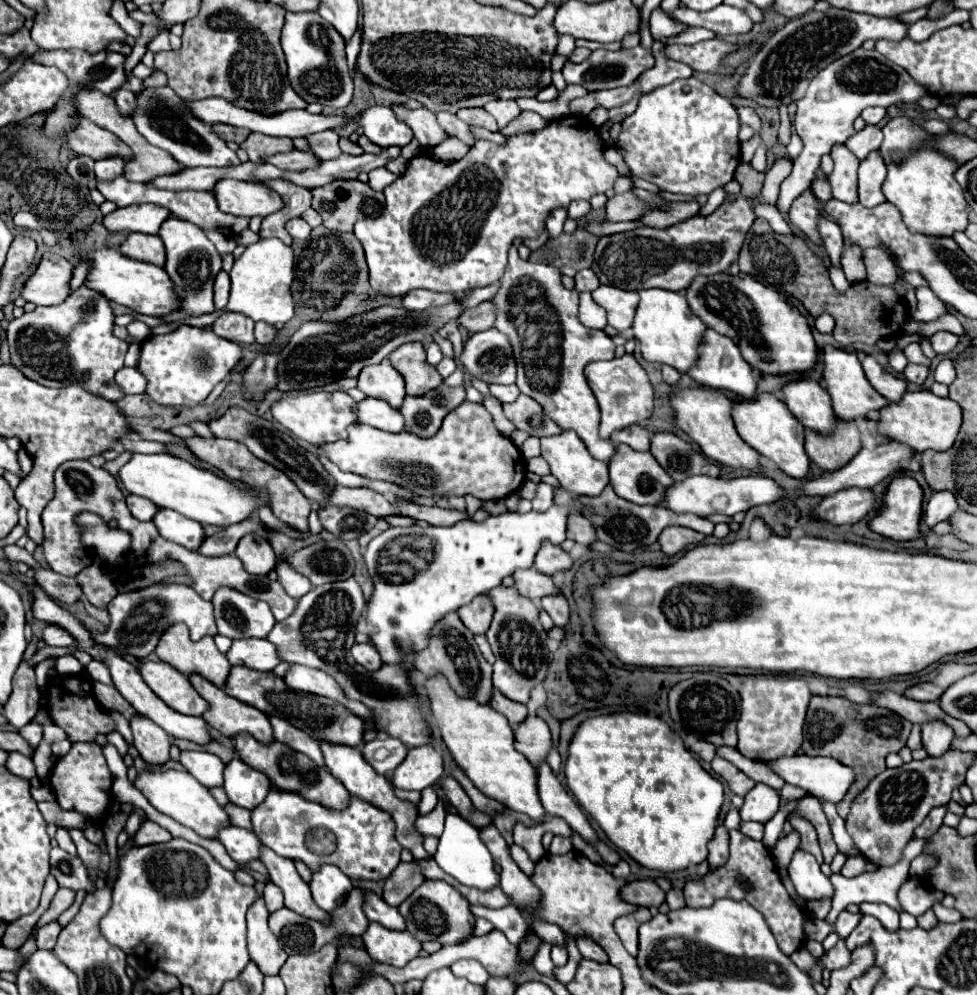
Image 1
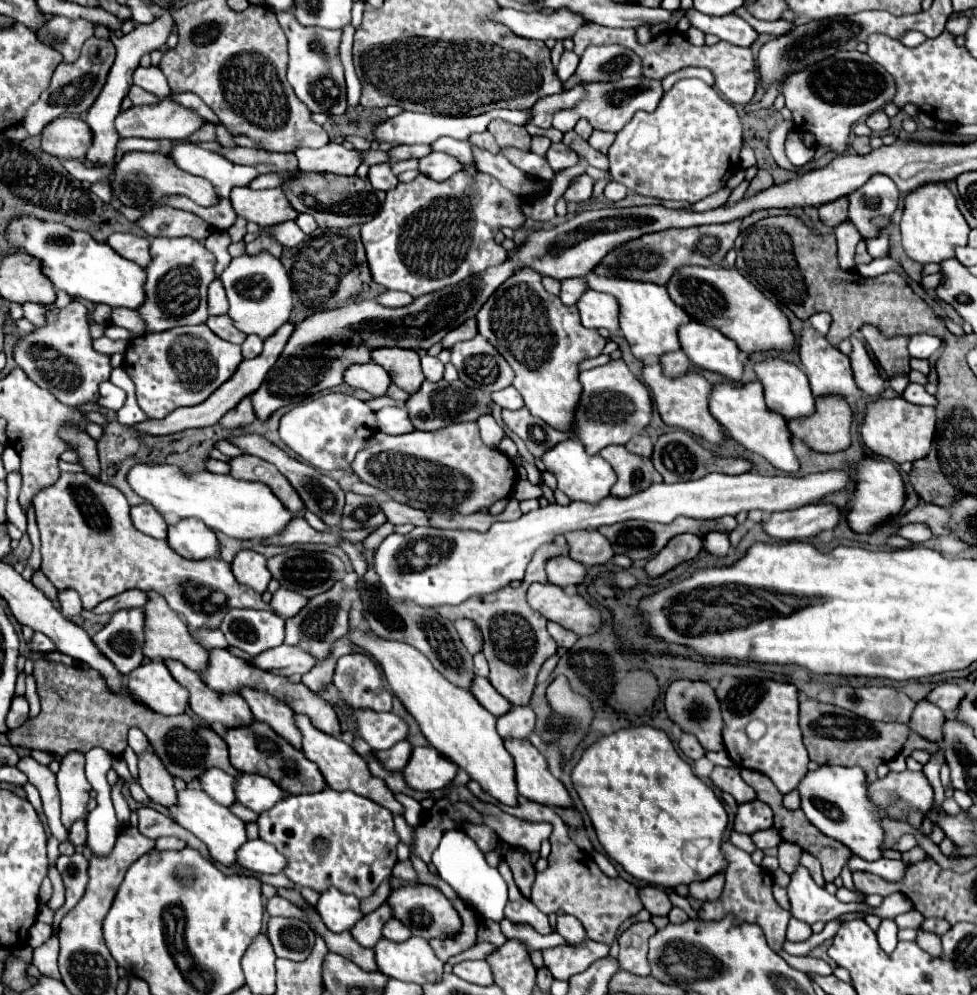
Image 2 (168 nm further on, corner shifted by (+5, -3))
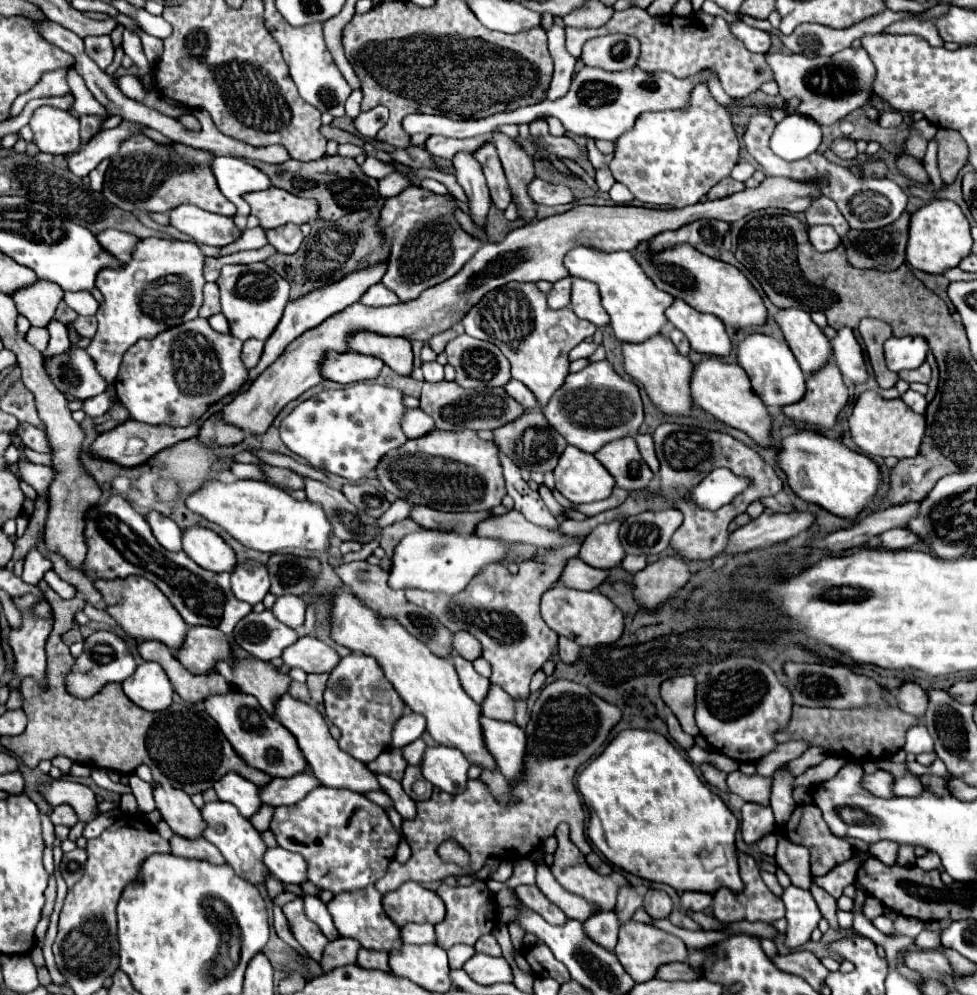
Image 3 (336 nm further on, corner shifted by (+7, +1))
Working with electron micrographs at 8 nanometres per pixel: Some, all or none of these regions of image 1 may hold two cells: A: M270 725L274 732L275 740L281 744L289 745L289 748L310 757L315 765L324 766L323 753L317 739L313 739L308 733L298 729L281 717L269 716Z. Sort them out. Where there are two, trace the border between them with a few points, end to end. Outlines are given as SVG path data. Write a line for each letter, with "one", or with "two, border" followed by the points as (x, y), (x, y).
A: one

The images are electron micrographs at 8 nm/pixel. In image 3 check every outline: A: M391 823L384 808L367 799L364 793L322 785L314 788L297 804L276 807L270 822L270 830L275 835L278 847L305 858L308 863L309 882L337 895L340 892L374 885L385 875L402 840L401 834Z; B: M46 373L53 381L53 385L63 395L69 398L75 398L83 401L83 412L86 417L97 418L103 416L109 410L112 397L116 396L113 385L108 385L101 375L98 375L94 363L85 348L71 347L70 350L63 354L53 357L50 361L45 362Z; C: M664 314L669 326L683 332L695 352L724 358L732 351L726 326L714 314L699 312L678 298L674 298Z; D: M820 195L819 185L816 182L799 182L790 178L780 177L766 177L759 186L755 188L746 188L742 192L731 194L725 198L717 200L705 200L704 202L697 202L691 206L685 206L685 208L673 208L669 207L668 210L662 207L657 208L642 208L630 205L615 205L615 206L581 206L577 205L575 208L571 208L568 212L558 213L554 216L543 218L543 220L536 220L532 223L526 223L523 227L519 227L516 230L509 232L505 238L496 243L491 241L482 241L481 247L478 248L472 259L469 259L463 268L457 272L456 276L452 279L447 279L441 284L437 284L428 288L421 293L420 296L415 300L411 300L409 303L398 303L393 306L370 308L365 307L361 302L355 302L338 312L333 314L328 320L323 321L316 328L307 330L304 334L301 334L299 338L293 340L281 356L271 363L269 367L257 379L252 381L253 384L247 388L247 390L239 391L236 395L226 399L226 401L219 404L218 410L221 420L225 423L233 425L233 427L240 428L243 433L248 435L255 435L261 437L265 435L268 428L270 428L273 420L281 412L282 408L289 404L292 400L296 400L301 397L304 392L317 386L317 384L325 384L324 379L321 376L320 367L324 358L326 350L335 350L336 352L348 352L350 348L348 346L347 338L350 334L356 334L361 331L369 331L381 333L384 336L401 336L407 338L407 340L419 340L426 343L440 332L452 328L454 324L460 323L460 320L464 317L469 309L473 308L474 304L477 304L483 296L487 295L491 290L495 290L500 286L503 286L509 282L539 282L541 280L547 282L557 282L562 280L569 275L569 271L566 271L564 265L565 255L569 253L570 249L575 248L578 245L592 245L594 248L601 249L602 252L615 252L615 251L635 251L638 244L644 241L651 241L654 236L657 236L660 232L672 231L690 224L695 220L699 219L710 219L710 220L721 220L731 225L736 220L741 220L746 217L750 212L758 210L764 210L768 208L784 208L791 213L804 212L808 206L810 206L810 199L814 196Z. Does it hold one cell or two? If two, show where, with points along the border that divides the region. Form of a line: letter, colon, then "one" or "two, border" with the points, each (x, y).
A: one
B: two, border (108, 385), (104, 391), (83, 401)
C: one
D: one

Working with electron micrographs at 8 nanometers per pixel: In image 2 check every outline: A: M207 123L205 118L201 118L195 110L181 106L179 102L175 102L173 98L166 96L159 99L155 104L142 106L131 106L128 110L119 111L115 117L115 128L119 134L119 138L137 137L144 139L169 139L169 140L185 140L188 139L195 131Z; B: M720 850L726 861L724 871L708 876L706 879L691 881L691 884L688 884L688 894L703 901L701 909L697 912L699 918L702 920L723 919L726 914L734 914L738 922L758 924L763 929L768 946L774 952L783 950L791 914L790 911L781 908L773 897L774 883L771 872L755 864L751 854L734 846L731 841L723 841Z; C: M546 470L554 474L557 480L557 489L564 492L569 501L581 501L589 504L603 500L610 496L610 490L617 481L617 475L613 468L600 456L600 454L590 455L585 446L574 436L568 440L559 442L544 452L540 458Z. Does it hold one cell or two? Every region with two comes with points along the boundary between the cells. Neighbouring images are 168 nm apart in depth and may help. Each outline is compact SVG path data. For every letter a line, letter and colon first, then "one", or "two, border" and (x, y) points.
A: one
B: two, border (724, 871), (722, 892), (712, 900), (706, 899), (703, 901)
C: one

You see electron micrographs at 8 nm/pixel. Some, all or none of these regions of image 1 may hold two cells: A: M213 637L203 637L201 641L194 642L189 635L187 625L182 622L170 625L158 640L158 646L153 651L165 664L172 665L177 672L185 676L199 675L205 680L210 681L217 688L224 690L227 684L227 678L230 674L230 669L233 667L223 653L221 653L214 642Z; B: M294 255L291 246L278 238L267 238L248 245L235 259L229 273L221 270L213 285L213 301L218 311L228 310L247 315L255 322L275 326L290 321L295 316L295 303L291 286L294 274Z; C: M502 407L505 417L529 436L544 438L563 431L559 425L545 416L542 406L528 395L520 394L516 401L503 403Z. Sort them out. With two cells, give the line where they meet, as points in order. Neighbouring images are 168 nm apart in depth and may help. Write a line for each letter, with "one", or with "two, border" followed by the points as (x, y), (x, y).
A: one
B: two, border (229, 273), (230, 289), (225, 306), (226, 309)
C: one

